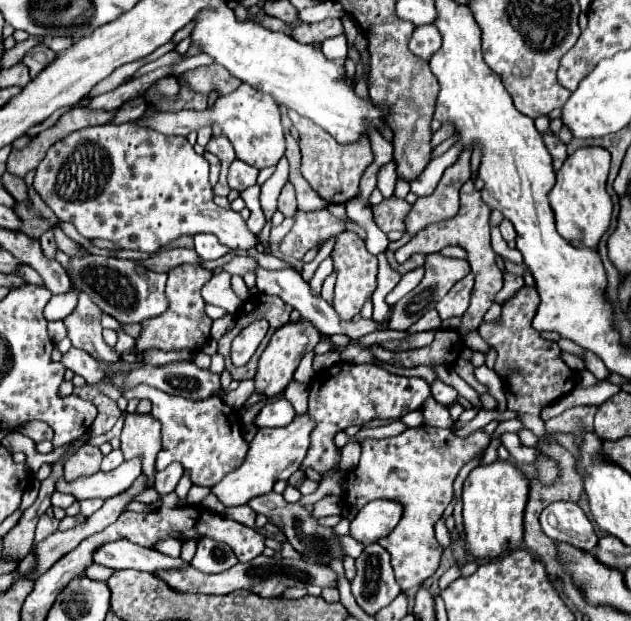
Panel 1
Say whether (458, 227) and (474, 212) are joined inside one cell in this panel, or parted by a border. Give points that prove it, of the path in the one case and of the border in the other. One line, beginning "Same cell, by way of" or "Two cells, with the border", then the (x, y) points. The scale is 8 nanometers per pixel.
Same cell, by way of (467, 221)

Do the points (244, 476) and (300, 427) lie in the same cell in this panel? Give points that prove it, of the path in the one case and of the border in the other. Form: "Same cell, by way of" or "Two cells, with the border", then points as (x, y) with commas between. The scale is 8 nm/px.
Same cell, by way of (276, 452)

